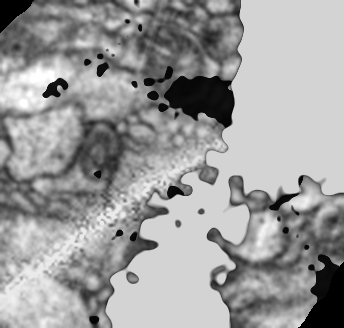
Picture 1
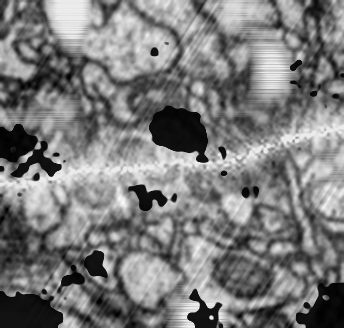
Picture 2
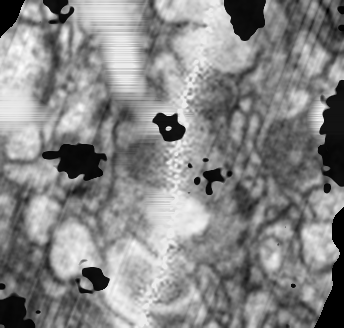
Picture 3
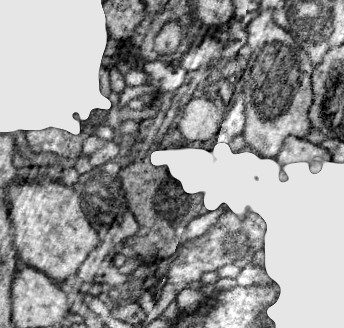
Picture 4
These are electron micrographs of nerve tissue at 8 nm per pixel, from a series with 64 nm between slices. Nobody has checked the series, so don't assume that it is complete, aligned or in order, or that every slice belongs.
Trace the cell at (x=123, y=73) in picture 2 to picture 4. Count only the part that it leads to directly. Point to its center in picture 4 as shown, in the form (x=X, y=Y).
(x=52, y=233)

